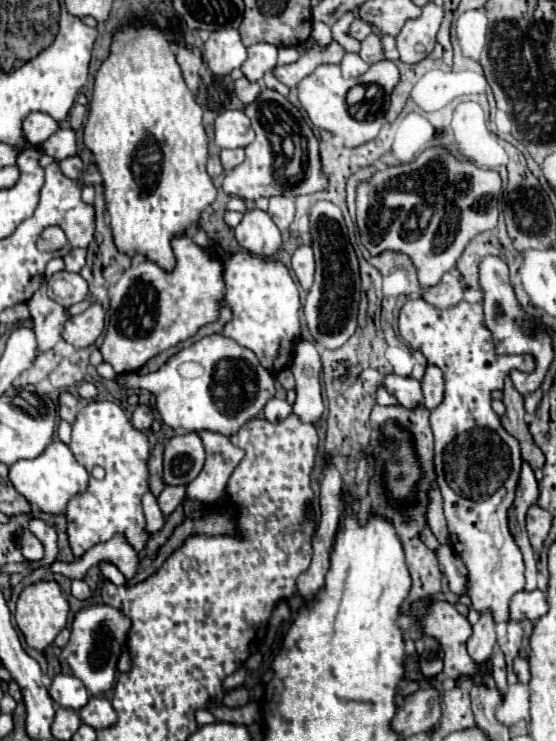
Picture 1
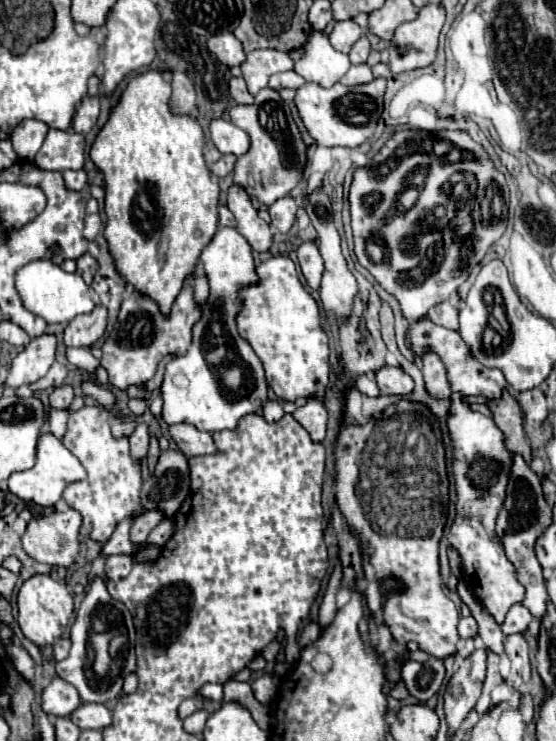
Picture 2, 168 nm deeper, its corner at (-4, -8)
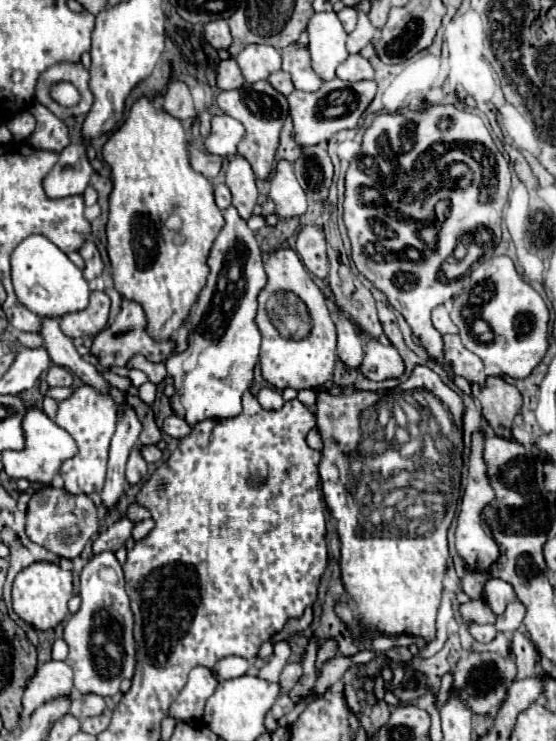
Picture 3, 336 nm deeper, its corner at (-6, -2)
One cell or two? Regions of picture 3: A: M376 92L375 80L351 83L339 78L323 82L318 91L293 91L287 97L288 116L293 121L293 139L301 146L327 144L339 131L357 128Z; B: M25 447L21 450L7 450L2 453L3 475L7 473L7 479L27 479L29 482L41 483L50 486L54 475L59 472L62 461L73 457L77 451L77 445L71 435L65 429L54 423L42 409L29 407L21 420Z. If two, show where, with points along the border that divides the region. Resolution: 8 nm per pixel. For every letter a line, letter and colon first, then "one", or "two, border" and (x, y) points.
A: one
B: one

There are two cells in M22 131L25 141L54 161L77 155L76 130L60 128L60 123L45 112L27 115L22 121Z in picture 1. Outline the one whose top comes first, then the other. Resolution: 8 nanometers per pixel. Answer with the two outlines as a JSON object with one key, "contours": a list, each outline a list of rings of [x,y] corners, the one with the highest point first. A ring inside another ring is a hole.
{"contours":[[[[33,112],[27,115],[22,121],[23,137],[30,144],[41,144],[45,142],[59,128],[60,123],[45,112]]],[[[59,128],[51,138],[41,144],[32,144],[42,154],[53,157],[54,161],[62,161],[77,155],[76,130],[73,128]]]]}

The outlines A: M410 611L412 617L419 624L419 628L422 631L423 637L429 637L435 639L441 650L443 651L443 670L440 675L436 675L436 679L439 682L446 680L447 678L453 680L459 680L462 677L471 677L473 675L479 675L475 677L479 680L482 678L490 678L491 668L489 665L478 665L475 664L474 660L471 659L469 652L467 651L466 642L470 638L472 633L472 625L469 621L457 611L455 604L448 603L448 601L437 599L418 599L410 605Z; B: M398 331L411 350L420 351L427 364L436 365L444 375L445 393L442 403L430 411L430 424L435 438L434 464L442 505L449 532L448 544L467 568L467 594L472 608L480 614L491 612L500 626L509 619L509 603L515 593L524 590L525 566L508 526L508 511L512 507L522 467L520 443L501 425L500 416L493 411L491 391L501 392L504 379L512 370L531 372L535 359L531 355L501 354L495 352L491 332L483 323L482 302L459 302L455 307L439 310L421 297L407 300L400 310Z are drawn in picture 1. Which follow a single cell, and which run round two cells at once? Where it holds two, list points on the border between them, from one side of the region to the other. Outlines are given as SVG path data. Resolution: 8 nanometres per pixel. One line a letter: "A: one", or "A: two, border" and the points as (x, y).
A: one
B: one

